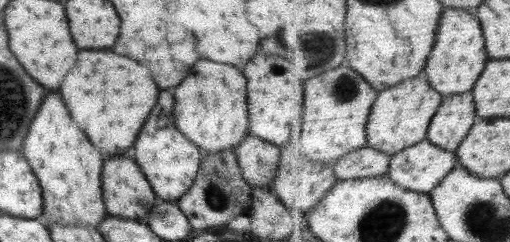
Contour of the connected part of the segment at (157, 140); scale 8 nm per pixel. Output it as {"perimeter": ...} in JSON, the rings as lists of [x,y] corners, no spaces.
{"perimeter":[[[160,92],[156,106],[150,112],[132,148],[134,163],[148,181],[156,198],[177,204],[178,199],[192,186],[192,181],[196,178],[202,152],[174,128],[172,96],[168,92]]]}

